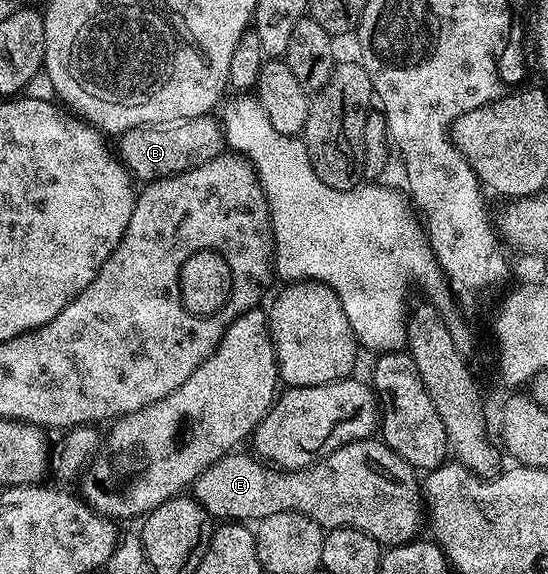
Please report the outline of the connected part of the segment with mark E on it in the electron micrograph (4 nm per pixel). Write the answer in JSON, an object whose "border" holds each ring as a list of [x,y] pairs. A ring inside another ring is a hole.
{"border":[[[380,437],[343,444],[304,470],[270,468],[241,453],[223,455],[193,481],[192,497],[214,519],[260,520],[275,512],[295,512],[307,515],[326,531],[352,526],[385,548],[412,542],[421,526],[423,530],[423,490],[418,475]]]}

